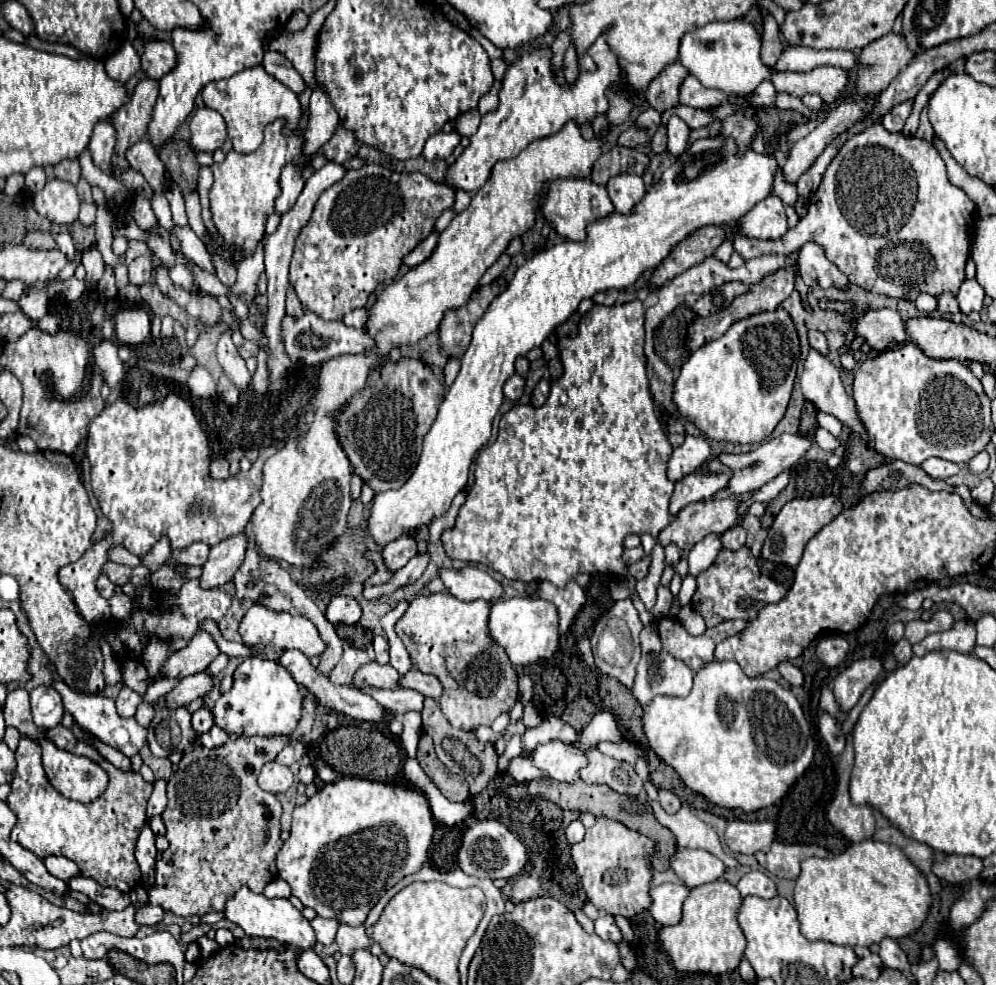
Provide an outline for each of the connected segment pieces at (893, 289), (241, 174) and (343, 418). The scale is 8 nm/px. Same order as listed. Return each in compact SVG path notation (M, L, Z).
M875 122L857 134L851 134L851 138L841 146L839 154L829 164L819 188L807 200L807 216L803 216L793 230L787 230L779 240L737 236L733 238L733 246L735 252L749 260L763 254L787 256L799 250L805 242L815 242L823 246L825 256L849 278L849 282L865 290L903 300L915 300L921 292L931 296L951 292L957 296L959 286L965 280L965 262L971 252L975 220L977 212L973 200L961 188L949 182L945 174L945 162L931 142L903 136L901 132L887 132L881 122Z
M275 120L265 128L265 140L263 144L251 152L251 154L239 154L239 152L229 152L221 164L213 164L213 186L209 190L209 202L211 202L211 216L215 222L217 232L223 236L223 242L229 248L221 248L213 242L215 252L229 264L231 252L237 250L243 256L251 256L265 236L265 222L273 214L275 208L275 198L281 194L279 188L279 174L285 164L297 164L297 162L307 162L301 154L303 148L303 134L295 132L291 136L283 136L283 120Z
M401 358L397 364L385 362L381 374L371 372L367 386L335 414L339 422L339 442L351 460L353 472L359 474L375 494L397 490L409 480L421 456L423 436L429 432L441 400L443 384L433 376L431 368L421 360Z

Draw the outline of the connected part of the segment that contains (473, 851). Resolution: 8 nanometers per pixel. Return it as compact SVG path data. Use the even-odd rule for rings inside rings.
M483 820L483 822L475 822L465 828L465 832L461 836L461 848L457 852L457 862L459 862L459 868L469 876L491 878L491 880L495 880L495 878L509 880L523 870L523 866L527 862L527 852L525 852L525 846L521 844L521 840L509 828L505 828L501 822Z

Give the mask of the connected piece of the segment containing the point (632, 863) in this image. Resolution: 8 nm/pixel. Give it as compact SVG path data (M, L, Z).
M601 816L593 824L593 828L585 832L585 840L571 848L571 858L589 902L595 904L599 910L605 910L607 914L621 914L625 918L631 918L651 906L649 856L653 852L653 840L641 836L635 830L629 830L617 820Z

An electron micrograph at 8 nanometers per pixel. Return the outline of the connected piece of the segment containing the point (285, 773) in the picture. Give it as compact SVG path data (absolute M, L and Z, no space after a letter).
M267 762L259 774L259 786L273 794L285 792L291 786L291 782L293 782L291 770L279 762Z

